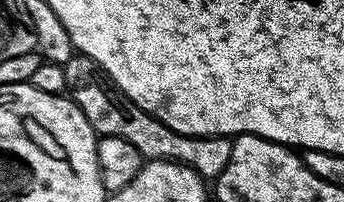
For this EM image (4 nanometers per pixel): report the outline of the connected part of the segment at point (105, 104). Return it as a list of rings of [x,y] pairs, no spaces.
[[[75,55],[65,64],[65,93],[83,111],[94,133],[103,137],[127,139],[137,148],[142,158],[151,161],[178,161],[190,165],[203,179],[216,179],[231,159],[233,137],[192,137],[176,133],[150,113],[145,113],[133,100],[125,96],[109,76],[90,57]]]

